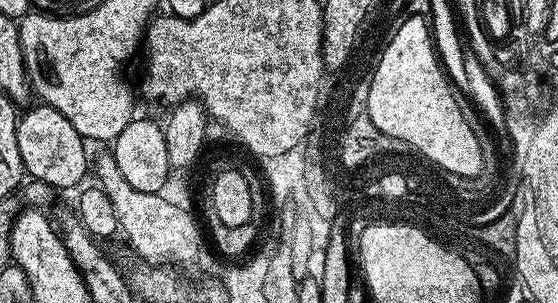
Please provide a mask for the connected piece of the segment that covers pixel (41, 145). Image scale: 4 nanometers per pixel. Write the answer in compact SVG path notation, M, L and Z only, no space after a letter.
M45 104L31 105L27 114L23 113L18 120L16 144L20 148L20 160L23 171L33 181L48 184L56 192L70 190L73 186L81 187L87 181L86 170L91 169L91 159L86 159L87 139L72 128L65 116L56 112L56 108Z

